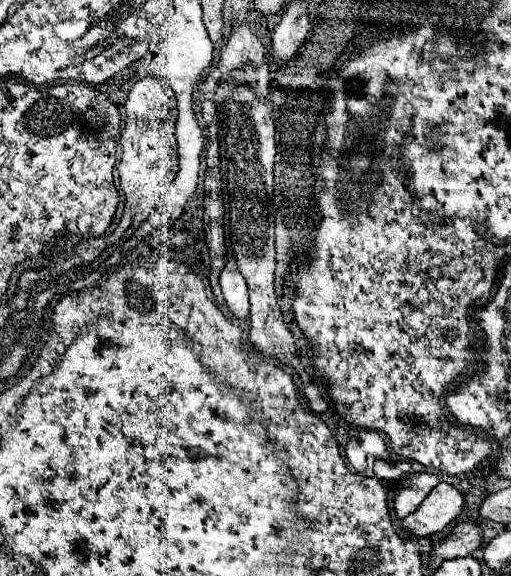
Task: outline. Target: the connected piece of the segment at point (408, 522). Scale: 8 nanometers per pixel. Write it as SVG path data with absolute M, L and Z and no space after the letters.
M448 483L436 485L422 505L402 519L402 529L420 537L438 533L464 511L464 505L464 495L456 487Z

